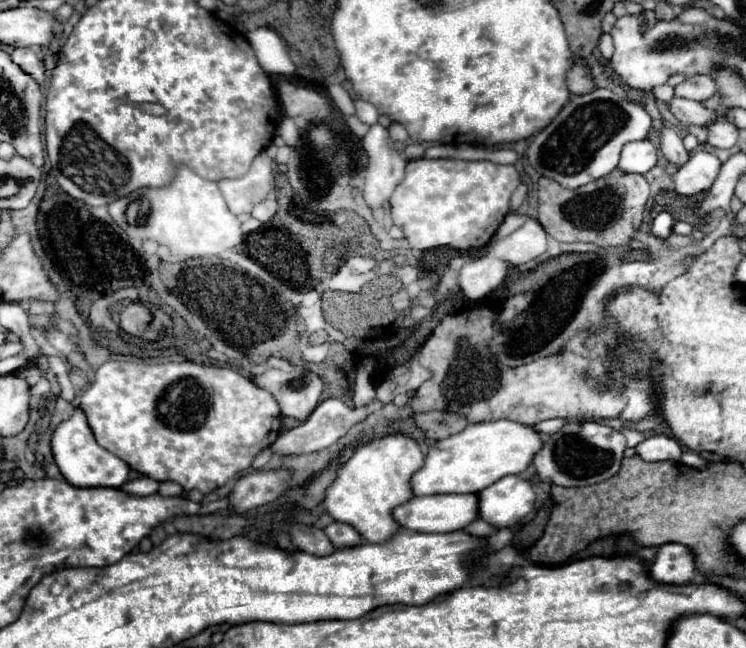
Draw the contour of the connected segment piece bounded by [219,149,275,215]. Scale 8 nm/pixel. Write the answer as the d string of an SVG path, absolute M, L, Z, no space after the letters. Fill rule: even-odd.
M263 149L251 169L239 179L221 179L219 189L225 197L225 203L231 213L243 215L251 213L251 209L267 199L275 187L275 173L273 173L273 159Z

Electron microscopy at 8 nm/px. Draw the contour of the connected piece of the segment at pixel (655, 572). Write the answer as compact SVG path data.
M667 543L659 547L655 563L649 567L651 579L659 583L675 583L675 585L685 585L695 577L695 555L689 547L677 545L677 543Z

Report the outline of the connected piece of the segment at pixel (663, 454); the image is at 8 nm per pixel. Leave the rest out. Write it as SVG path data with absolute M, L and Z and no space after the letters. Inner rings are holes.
M651 435L635 449L643 461L679 461L683 455L681 445L669 435Z

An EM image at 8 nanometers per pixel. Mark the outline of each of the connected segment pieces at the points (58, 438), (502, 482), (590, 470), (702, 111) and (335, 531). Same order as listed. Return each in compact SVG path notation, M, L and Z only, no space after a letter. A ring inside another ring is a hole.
M75 409L71 419L59 423L59 427L53 431L51 447L55 463L61 469L63 477L75 487L121 487L129 477L129 465L111 455L95 441L93 431L81 409Z
M507 475L479 493L479 515L495 527L513 527L533 511L535 493L529 481Z
M587 421L583 425L565 423L559 433L545 435L543 441L543 451L535 455L533 465L541 481L559 487L587 487L611 479L621 469L623 451L627 447L623 433L597 421Z
M673 97L673 101L669 103L669 109L671 113L687 123L687 125L695 125L695 127L705 127L709 129L711 125L719 123L719 121L727 121L723 113L719 111L713 111L713 109L707 109L705 105L701 103L695 103L695 101L689 101L689 99L679 99L679 97Z
M331 523L325 533L329 535L331 543L337 547L337 549L343 549L343 547L355 547L361 541L361 535L351 527L351 525L345 525L345 523Z

